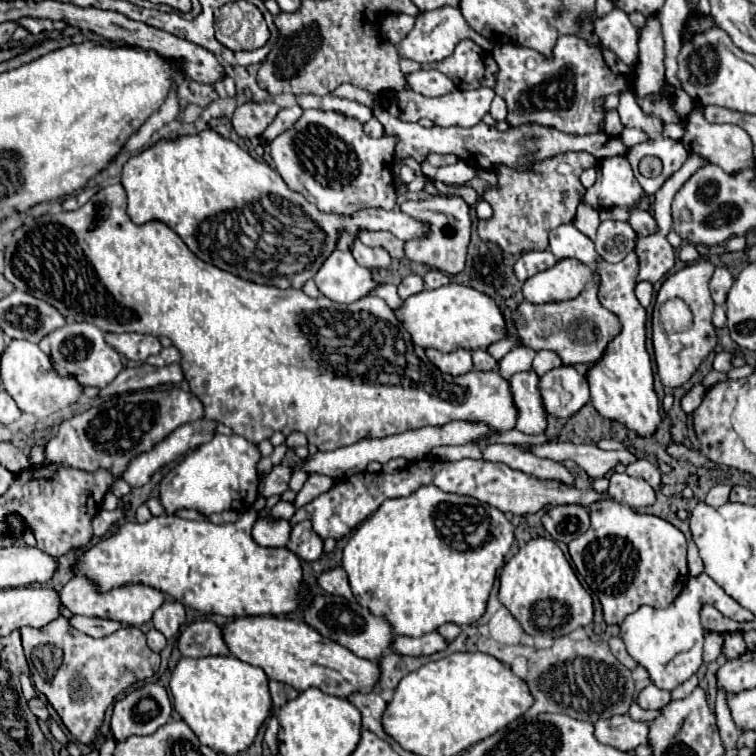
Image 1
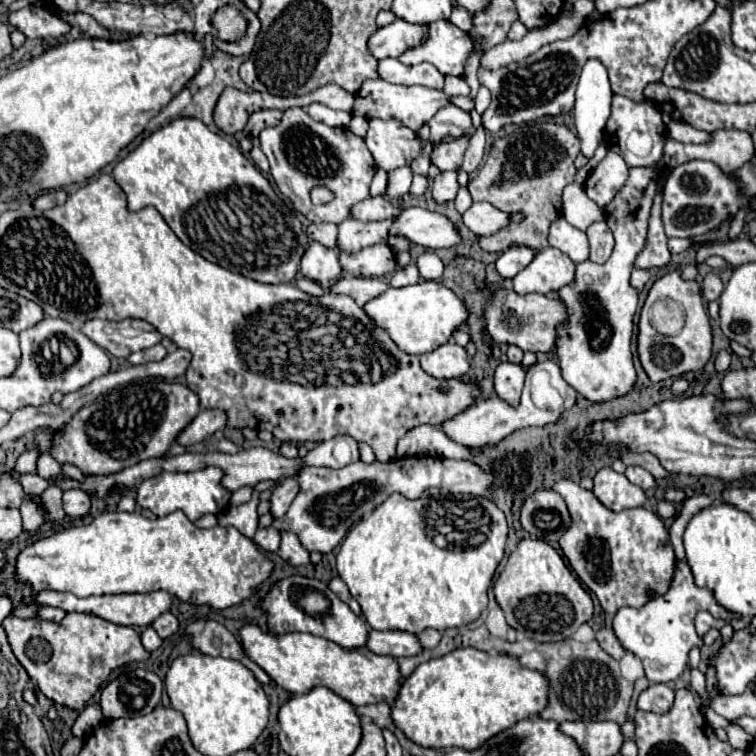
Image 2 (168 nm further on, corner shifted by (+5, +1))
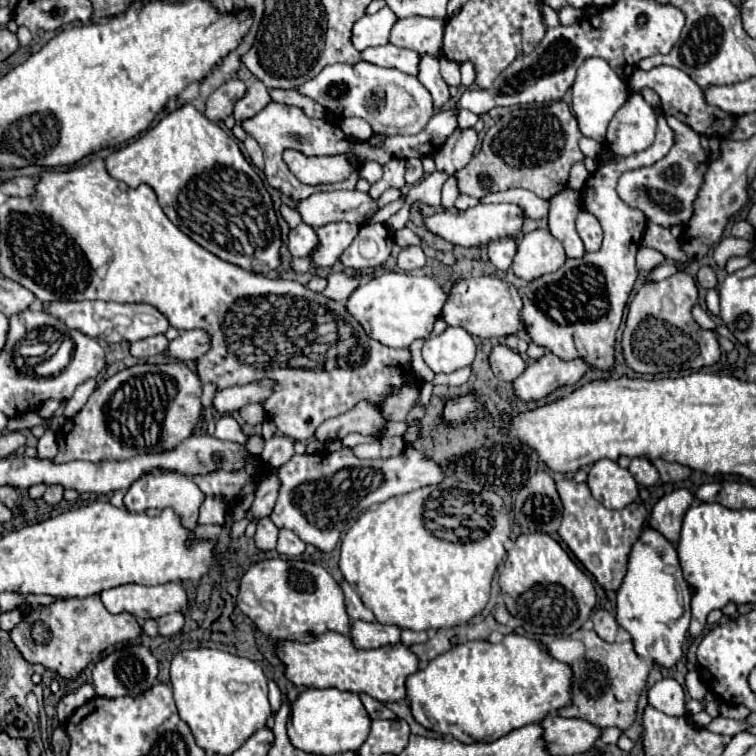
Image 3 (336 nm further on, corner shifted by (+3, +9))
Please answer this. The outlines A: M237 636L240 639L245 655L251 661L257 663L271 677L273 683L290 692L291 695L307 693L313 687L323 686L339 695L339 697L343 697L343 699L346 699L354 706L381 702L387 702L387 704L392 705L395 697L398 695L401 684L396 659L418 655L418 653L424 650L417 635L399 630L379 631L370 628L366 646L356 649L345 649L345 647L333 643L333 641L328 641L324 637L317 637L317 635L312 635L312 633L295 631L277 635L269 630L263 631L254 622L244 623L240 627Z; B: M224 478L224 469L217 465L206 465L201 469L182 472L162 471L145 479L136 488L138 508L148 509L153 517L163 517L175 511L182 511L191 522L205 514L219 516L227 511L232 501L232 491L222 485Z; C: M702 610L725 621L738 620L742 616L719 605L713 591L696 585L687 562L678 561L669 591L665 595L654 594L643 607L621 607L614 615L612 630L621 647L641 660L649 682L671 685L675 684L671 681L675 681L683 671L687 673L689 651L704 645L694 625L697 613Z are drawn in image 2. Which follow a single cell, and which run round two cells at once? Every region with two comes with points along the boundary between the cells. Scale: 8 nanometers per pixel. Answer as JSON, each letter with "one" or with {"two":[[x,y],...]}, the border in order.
{"A":{"two":[[365,646],[377,654],[389,655],[395,659]]},"B":"one","C":"one"}

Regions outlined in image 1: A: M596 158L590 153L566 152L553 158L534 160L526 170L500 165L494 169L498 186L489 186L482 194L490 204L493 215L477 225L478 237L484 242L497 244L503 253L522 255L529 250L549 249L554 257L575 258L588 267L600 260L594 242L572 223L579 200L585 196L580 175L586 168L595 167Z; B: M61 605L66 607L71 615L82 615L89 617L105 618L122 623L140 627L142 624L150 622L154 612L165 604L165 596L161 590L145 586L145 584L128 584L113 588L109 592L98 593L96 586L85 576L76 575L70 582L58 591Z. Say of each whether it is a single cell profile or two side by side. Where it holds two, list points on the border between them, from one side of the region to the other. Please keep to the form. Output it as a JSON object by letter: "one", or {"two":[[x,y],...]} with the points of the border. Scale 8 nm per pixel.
{"A":{"two":[[570,223],[561,223],[549,233],[549,248]]},"B":"one"}

